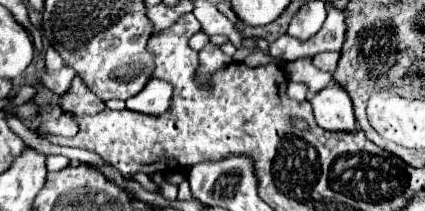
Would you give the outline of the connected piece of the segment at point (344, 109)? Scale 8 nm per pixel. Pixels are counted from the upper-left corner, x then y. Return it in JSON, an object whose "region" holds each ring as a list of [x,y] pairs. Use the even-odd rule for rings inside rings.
{"region":[[[330,84],[310,98],[314,118],[326,130],[358,130],[352,100],[340,84]]]}

